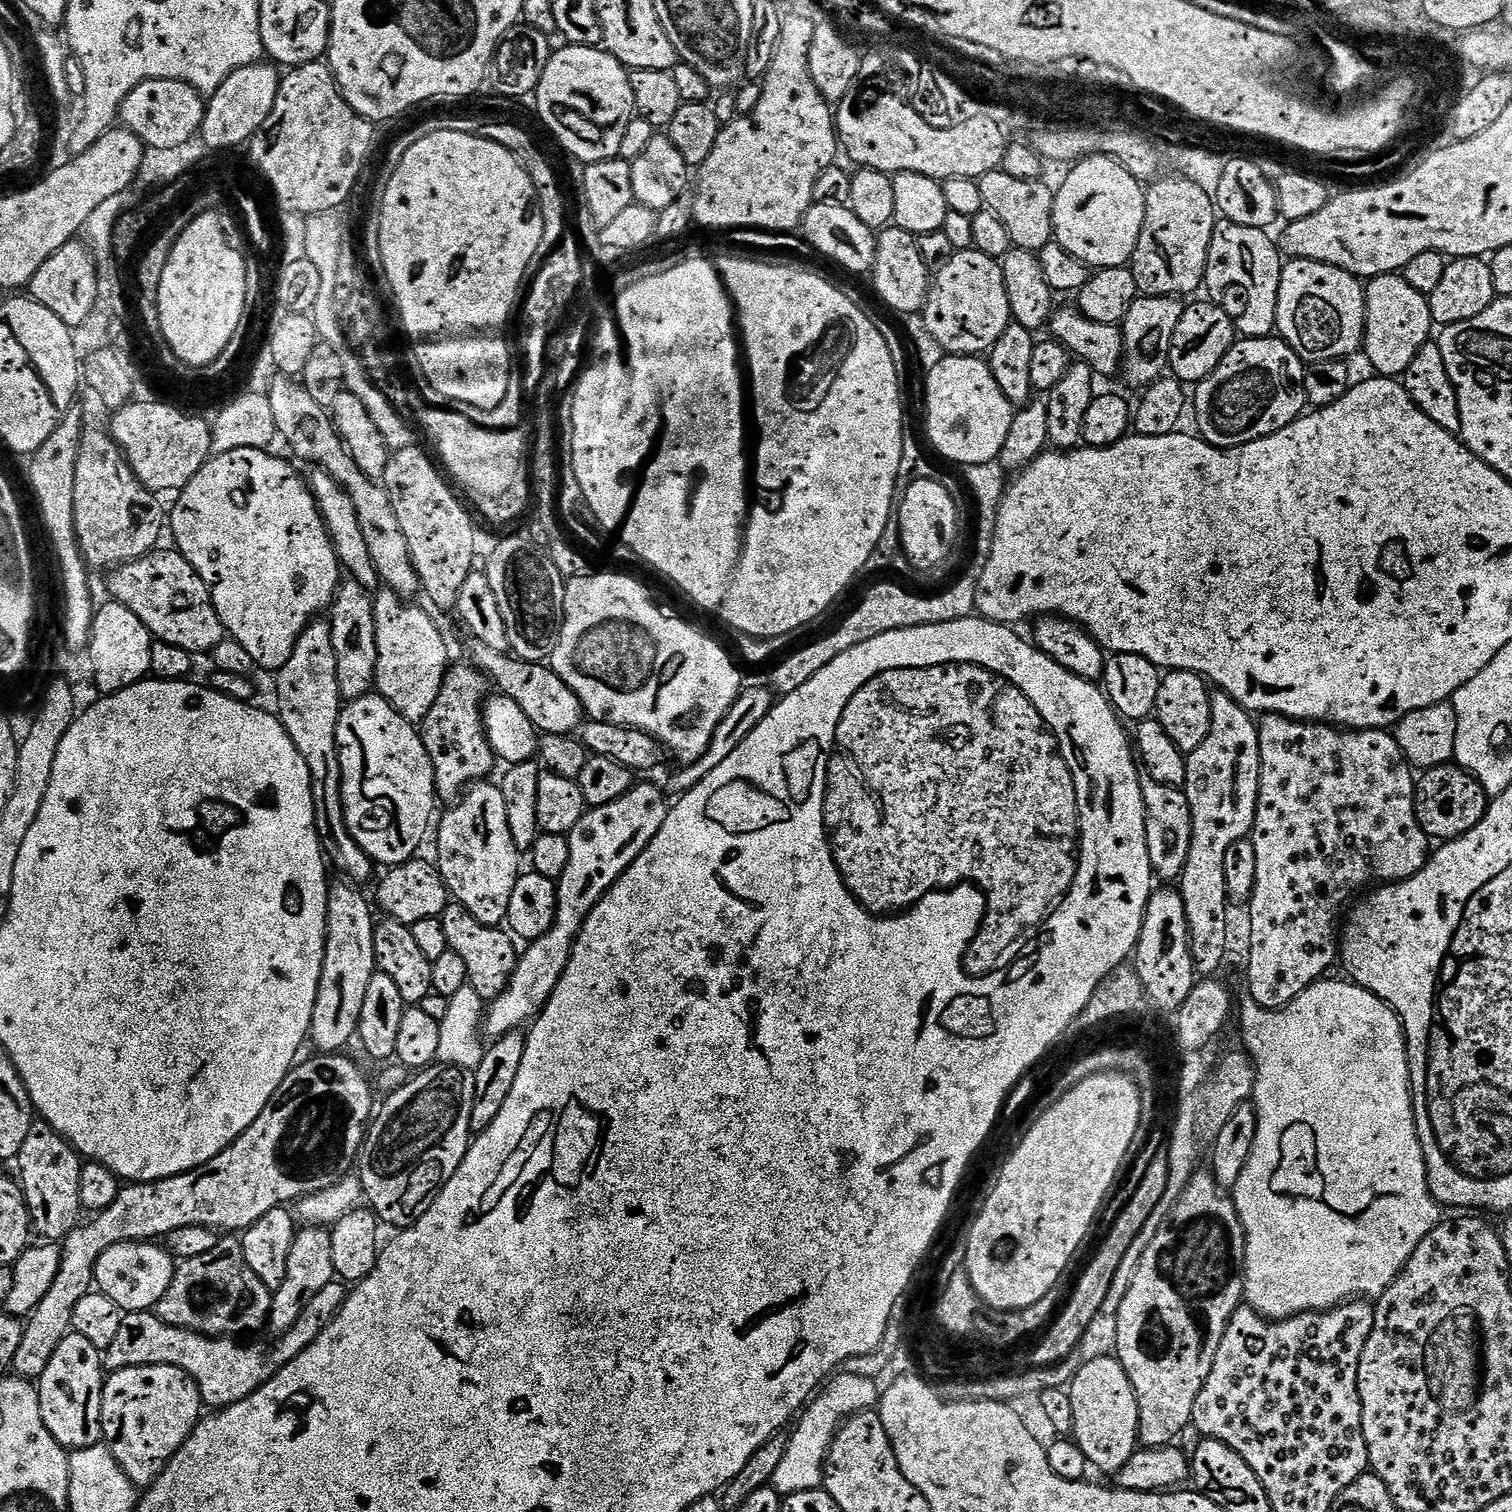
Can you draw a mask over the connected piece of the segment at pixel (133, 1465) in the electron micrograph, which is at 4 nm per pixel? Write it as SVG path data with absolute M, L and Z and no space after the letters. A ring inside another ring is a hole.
M138 1366L111 1373L102 1390L102 1437L137 1489L152 1487L202 1419L195 1380L174 1366Z

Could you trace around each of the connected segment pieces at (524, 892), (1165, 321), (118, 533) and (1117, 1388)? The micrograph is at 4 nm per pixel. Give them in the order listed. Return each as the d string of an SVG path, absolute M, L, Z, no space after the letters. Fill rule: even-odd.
M633 783L622 798L606 806L588 808L578 826L568 833L570 862L566 862L566 870L558 883L531 870L521 874L514 886L514 894L510 894L506 924L513 937L536 941L525 952L523 949L506 991L487 1005L482 1028L489 1037L523 1029L539 1016L570 962L581 926L596 903L642 855L654 834L658 834L662 822L666 822L669 807L669 801L664 801L664 792L658 785Z
M1140 294L1124 316L1122 376L1125 376L1137 390L1147 388L1149 384L1165 375L1170 358L1170 346L1174 342L1174 330L1178 330L1178 322L1182 319L1185 307L1185 301L1174 296Z
M85 427L78 446L77 465L74 471L74 526L77 542L84 562L89 569L112 570L119 565L142 559L161 542L160 535L166 532L166 508L159 504L157 493L152 492L134 474L124 457L124 451L116 445L111 431Z
M1108 1356L1085 1359L1071 1380L1070 1391L1074 1402L1072 1436L1093 1469L1101 1468L1104 1472L1118 1474L1138 1450L1140 1415L1138 1398L1134 1394L1134 1386L1130 1386L1126 1370L1119 1360Z

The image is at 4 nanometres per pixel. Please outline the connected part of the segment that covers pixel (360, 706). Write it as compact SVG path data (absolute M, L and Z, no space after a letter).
M369 694L349 700L341 707L336 737L342 766L344 817L354 842L358 842L358 846L362 846L364 853L377 865L395 866L413 859L419 853L416 851L423 846L424 839L427 836L429 839L438 805L434 766L430 762L430 754L426 754L417 725L402 718L402 714L398 714L398 710L394 710L394 706L390 706L383 696Z

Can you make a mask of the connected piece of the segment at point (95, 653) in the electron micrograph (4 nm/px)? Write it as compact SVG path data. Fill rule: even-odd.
M108 600L97 607L92 623L92 637L86 649L95 682L101 693L117 692L134 686L151 673L150 650L154 643L152 631L142 620L120 602Z

